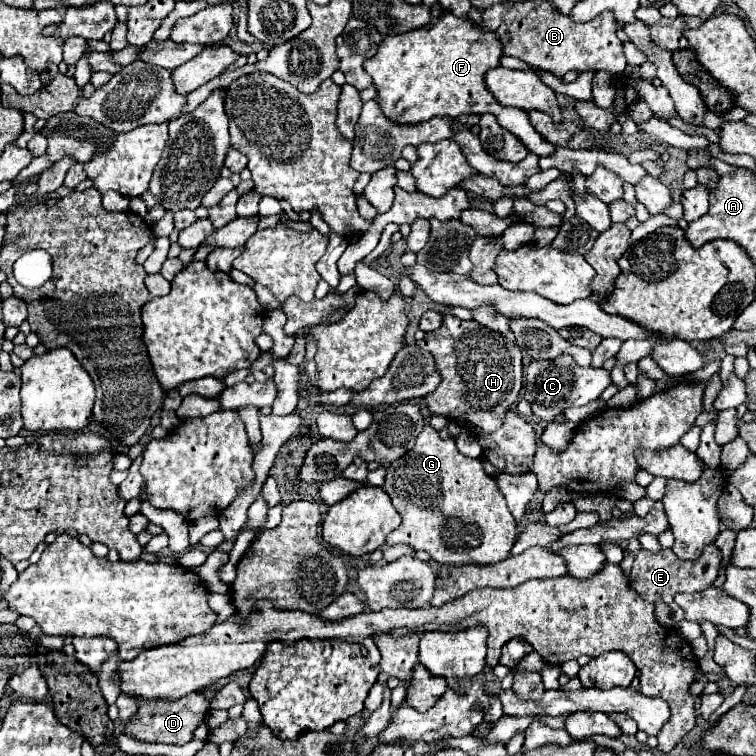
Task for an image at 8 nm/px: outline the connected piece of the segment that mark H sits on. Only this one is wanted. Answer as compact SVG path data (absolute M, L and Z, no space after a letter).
M444 316L442 328L428 332L422 342L416 342L420 350L430 352L434 356L436 370L442 376L442 382L434 392L424 396L426 408L432 414L442 414L448 420L454 422L466 422L468 426L480 430L482 434L492 434L504 424L506 412L512 408L512 404L518 400L520 388L522 388L522 354L520 348L508 340L506 336L478 324L476 320L460 320L454 316Z

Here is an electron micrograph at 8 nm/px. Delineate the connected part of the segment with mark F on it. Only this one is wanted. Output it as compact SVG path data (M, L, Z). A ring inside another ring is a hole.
M444 12L438 20L406 32L388 36L378 46L376 56L364 62L364 70L372 76L378 90L378 104L384 116L396 124L418 124L434 116L468 116L468 114L494 114L498 124L518 136L526 148L538 156L548 156L554 146L546 142L530 124L528 112L498 104L490 92L486 92L484 74L498 66L502 48L498 36L482 32L468 18L456 18Z

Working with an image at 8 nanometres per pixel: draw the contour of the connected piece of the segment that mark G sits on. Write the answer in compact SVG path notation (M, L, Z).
M426 424L414 448L388 466L384 490L402 516L402 524L388 534L386 544L412 544L444 566L496 564L510 556L516 524L496 478L488 476L476 458L460 454L452 438L442 440L432 426Z

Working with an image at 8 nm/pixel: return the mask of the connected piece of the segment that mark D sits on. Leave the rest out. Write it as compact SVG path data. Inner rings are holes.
M190 694L182 700L138 700L140 710L138 710L138 720L132 720L130 724L124 724L124 734L142 742L152 742L152 744L186 744L192 740L196 726L206 718L210 702L204 694Z

